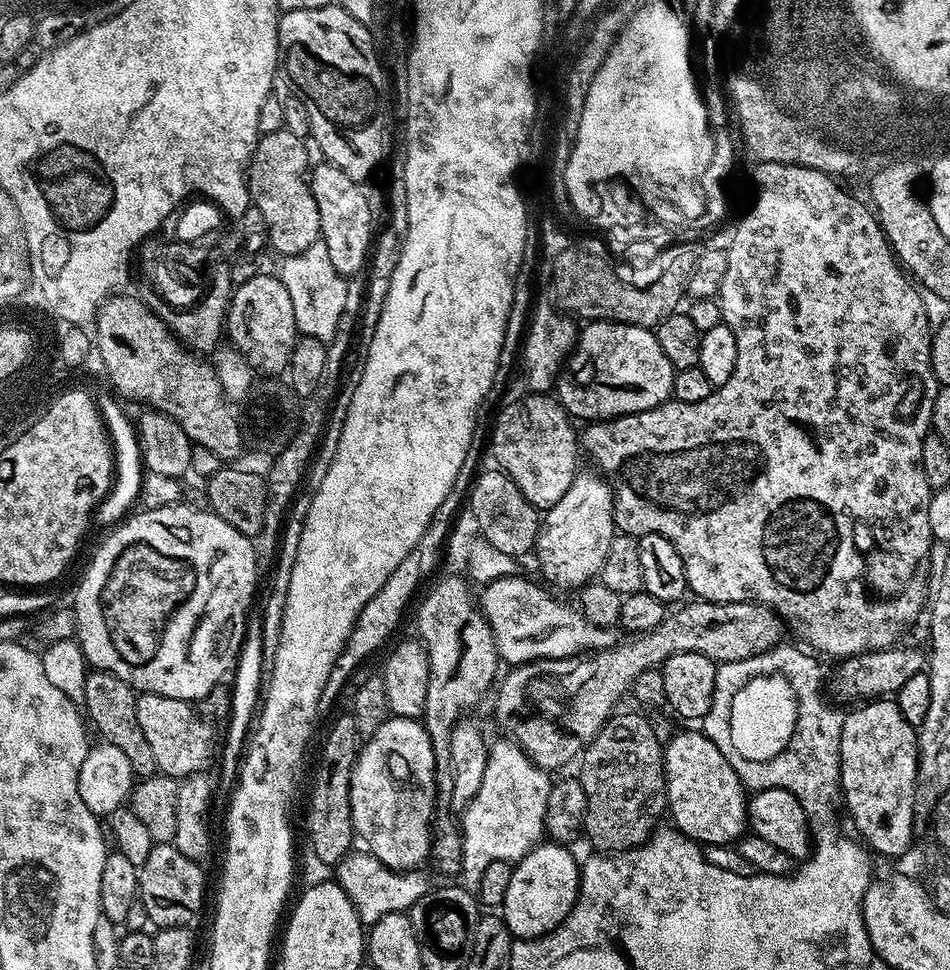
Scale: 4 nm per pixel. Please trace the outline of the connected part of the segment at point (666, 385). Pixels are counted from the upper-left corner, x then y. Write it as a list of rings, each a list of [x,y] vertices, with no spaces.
[[[597,320],[585,328],[554,385],[555,395],[569,416],[577,421],[599,422],[669,403],[676,372],[662,354],[655,331],[611,320]]]

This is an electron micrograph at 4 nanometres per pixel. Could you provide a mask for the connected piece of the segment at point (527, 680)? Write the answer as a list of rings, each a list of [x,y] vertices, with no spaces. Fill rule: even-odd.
[[[699,598],[693,599],[691,601],[693,604],[685,603],[683,606],[685,608],[677,607],[676,613],[665,615],[664,621],[660,623],[657,628],[645,632],[643,634],[637,635],[629,644],[624,644],[624,642],[617,642],[612,648],[603,648],[601,652],[590,652],[587,654],[581,654],[578,656],[567,656],[566,658],[558,658],[557,660],[531,660],[528,664],[518,664],[511,669],[512,673],[505,678],[504,681],[501,679],[499,681],[498,687],[495,689],[496,692],[496,720],[500,723],[500,728],[505,737],[511,740],[513,744],[517,744],[522,751],[525,752],[529,758],[532,759],[533,764],[537,764],[539,768],[545,770],[553,770],[552,768],[560,768],[563,764],[568,764],[577,759],[583,753],[584,749],[587,748],[588,743],[595,738],[600,732],[601,728],[608,723],[608,717],[613,715],[617,711],[619,702],[623,696],[627,697],[629,695],[634,678],[638,678],[638,674],[642,674],[642,670],[647,668],[655,668],[657,666],[663,665],[664,661],[671,658],[674,654],[682,654],[683,652],[697,652],[702,654],[706,658],[715,660],[717,665],[722,665],[724,663],[738,662],[742,659],[749,659],[751,656],[756,656],[760,652],[766,652],[769,649],[779,645],[781,641],[784,640],[784,628],[786,632],[786,624],[781,617],[777,616],[775,612],[766,604],[757,604],[755,602],[734,602],[733,604],[715,604],[709,600],[702,600]]]

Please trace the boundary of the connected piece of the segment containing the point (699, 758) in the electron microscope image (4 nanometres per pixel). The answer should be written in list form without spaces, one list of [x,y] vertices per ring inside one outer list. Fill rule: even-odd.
[[[703,731],[680,732],[672,741],[664,744],[664,777],[668,787],[667,811],[672,812],[671,823],[675,825],[683,836],[688,836],[697,844],[727,844],[745,835],[748,828],[748,800],[746,799],[746,787],[730,766],[722,752],[718,750],[714,742],[704,735]]]

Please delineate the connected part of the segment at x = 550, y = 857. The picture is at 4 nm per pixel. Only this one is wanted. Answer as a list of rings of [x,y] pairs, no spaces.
[[[541,842],[529,850],[521,860],[515,861],[510,878],[510,887],[506,890],[506,898],[502,905],[502,919],[505,926],[511,930],[513,937],[522,940],[534,940],[547,936],[571,914],[572,907],[576,904],[576,898],[580,894],[581,869],[578,860],[576,864],[575,858],[572,857],[572,850],[571,847],[555,842]]]

